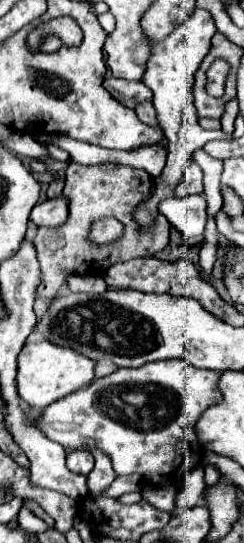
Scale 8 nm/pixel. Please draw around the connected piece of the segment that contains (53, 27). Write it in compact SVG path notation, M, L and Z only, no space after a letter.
M61 16L61 18L53 18L49 22L43 22L35 30L31 30L27 36L27 48L31 52L39 52L41 42L51 34L57 36L63 42L63 46L79 46L83 40L83 32L77 26L77 22L69 16Z

